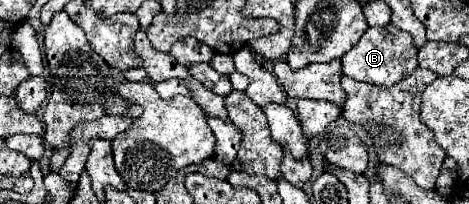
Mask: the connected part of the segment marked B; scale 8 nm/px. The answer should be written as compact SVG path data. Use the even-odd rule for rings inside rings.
M387 24L383 28L367 28L367 32L361 36L361 40L341 58L343 62L343 74L349 78L355 78L359 82L369 82L377 86L393 86L407 78L419 64L417 64L417 48L409 36L409 32L403 32L395 28L393 24Z

